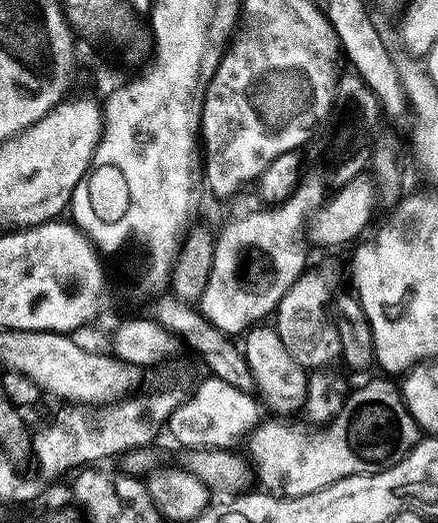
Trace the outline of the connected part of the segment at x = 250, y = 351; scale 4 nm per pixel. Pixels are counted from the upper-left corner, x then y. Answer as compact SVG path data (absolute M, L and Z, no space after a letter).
M259 323L246 334L247 349L245 356L251 377L254 381L254 392L261 402L262 408L271 413L276 413L276 418L291 419L298 409L302 410L307 404L309 389L307 389L308 370L289 355L275 327L267 323Z

